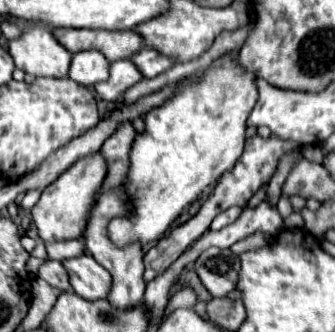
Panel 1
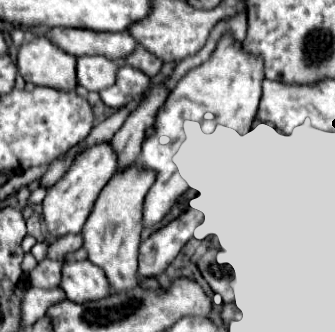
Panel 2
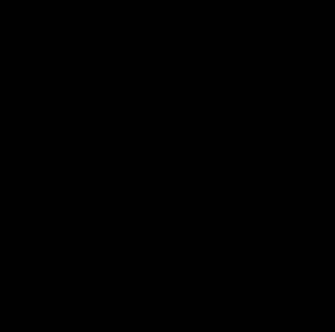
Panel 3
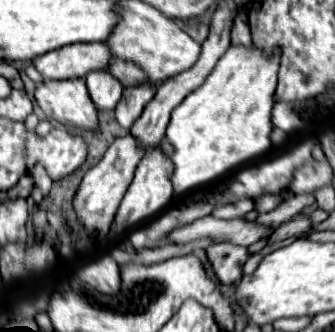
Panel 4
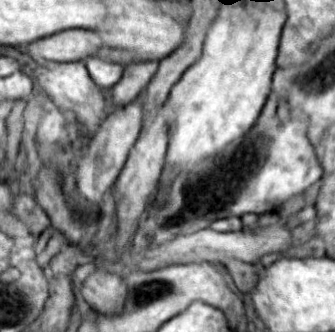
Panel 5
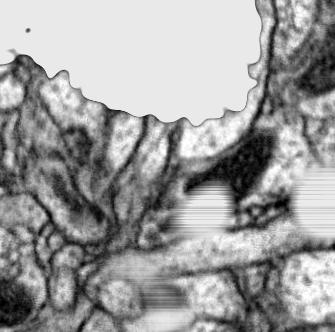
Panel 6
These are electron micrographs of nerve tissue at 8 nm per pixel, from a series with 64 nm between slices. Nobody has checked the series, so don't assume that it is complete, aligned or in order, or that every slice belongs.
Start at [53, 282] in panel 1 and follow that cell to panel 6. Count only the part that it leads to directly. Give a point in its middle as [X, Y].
[72, 255]

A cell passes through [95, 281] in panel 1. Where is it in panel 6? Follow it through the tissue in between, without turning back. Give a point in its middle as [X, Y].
[123, 299]

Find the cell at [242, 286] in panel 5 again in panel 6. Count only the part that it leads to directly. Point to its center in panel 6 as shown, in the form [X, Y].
[256, 276]

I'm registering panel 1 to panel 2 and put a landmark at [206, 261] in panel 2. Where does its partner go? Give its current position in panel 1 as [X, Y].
[205, 258]

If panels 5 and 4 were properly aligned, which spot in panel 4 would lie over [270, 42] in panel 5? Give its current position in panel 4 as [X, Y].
[271, 72]

